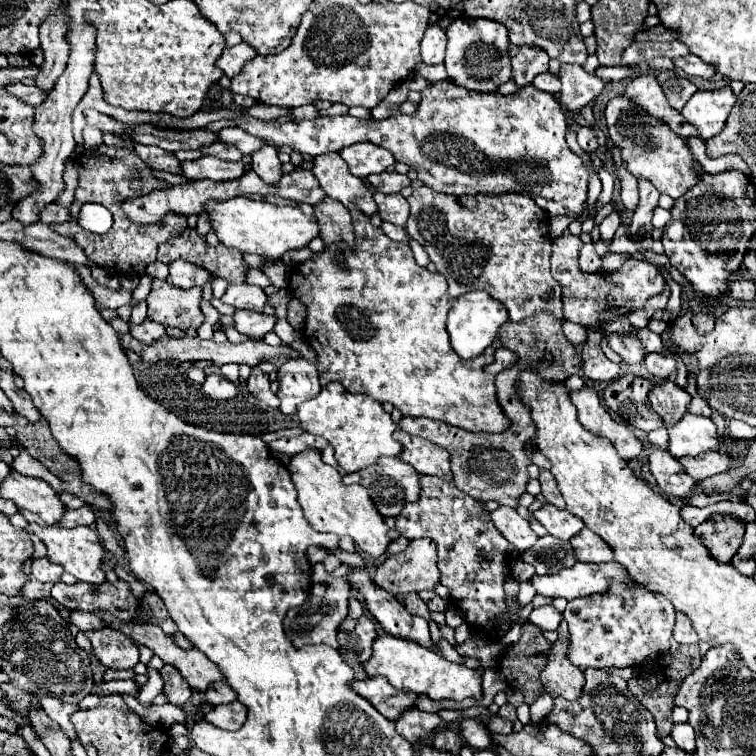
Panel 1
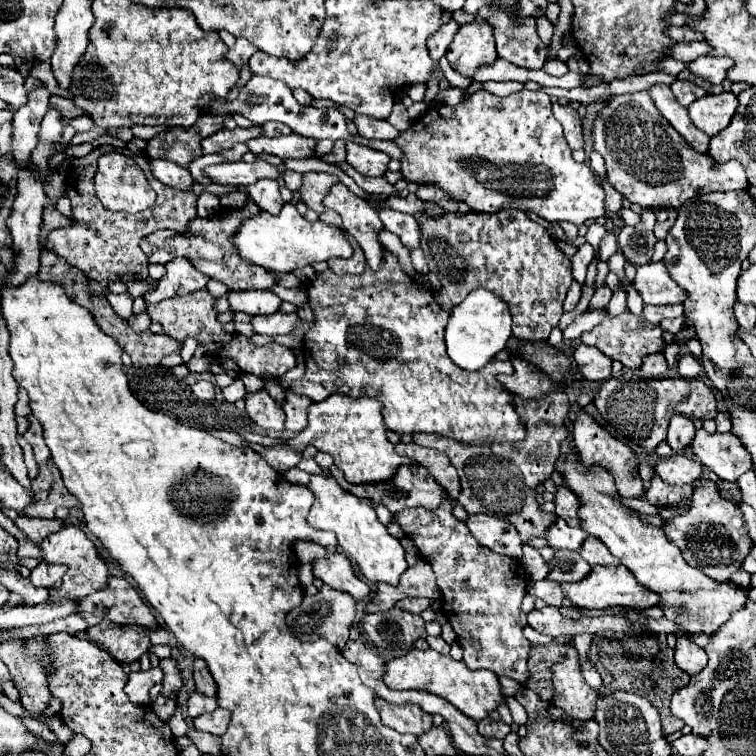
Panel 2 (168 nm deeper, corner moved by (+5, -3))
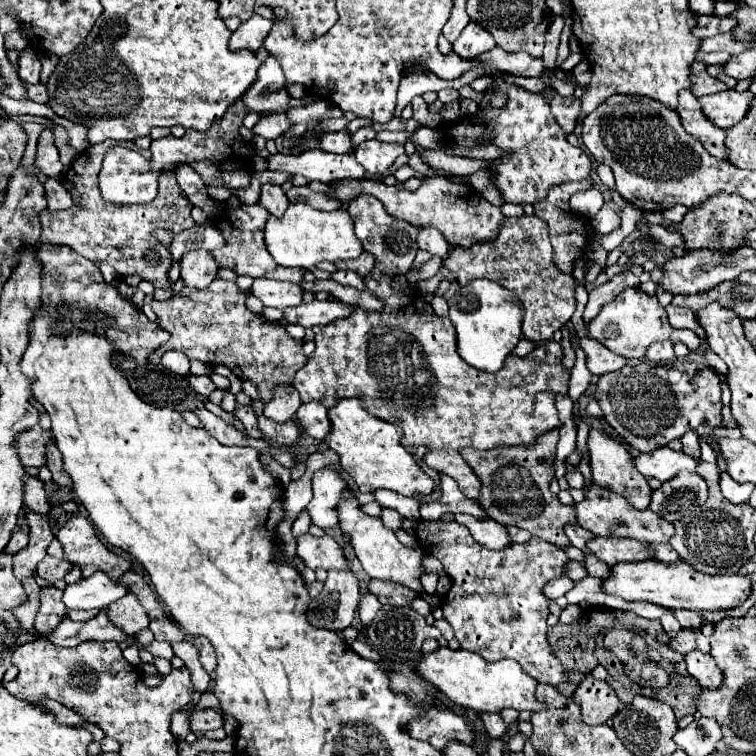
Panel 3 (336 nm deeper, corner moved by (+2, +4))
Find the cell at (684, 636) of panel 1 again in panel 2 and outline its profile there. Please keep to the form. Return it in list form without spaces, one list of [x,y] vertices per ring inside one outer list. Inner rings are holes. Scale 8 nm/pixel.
[[[677,632],[677,646],[675,646],[675,662],[681,670],[689,674],[697,674],[707,664],[707,654],[703,648],[699,648],[687,632]]]

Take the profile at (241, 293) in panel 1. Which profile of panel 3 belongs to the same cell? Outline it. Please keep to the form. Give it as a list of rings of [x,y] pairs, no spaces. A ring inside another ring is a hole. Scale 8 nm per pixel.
[[[254,279],[252,295],[256,295],[264,307],[276,307],[286,309],[302,303],[302,285],[300,283],[286,283],[286,281],[274,281],[274,279]]]

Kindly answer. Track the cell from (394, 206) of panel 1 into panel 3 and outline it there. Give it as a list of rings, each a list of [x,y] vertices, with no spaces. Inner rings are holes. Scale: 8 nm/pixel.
[[[418,227],[418,245],[420,249],[426,249],[430,251],[432,255],[438,255],[440,259],[448,257],[450,253],[450,243],[446,241],[446,237],[438,231],[438,229],[432,229],[432,227]]]

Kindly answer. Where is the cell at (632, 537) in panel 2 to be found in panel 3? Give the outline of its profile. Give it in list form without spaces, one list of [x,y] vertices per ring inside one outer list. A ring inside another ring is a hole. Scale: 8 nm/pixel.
[[[670,543],[654,545],[654,557],[656,557],[658,561],[664,561],[664,563],[674,563],[674,561],[678,561],[678,553],[670,547]]]

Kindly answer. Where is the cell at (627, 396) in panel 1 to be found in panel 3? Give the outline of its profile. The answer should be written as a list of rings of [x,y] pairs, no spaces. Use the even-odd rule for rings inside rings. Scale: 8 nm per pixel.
[[[672,363],[672,365],[626,365],[616,373],[600,377],[594,399],[604,411],[608,425],[636,451],[652,451],[668,445],[672,439],[680,439],[686,431],[696,431],[706,437],[716,451],[718,471],[726,473],[726,461],[720,457],[718,443],[714,441],[714,429],[722,423],[720,401],[720,377],[708,365],[702,363]]]

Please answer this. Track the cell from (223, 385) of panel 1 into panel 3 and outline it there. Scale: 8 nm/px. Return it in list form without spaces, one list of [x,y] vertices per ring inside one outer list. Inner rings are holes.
[[[192,375],[192,377],[188,377],[188,383],[190,383],[190,387],[192,387],[196,393],[200,393],[200,395],[204,395],[204,397],[208,397],[208,395],[216,389],[216,385],[212,383],[212,379],[210,379],[208,375],[202,375],[202,377]]]

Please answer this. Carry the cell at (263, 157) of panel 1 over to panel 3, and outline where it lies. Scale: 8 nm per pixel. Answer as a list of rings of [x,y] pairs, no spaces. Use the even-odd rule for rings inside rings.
[[[264,185],[258,203],[260,203],[270,215],[282,217],[284,211],[286,211],[286,207],[288,207],[288,197],[284,195],[282,187],[278,187],[278,185]]]

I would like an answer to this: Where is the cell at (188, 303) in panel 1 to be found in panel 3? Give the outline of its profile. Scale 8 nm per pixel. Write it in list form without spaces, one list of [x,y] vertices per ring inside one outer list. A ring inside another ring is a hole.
[[[214,279],[206,289],[184,287],[166,301],[152,301],[152,309],[158,315],[158,323],[170,333],[170,339],[148,357],[150,363],[160,363],[166,351],[176,349],[188,359],[224,365],[238,379],[256,383],[262,403],[272,401],[272,389],[278,383],[290,383],[294,373],[306,363],[302,351],[304,343],[292,339],[278,321],[252,313],[246,307],[246,293],[240,291],[236,283]]]

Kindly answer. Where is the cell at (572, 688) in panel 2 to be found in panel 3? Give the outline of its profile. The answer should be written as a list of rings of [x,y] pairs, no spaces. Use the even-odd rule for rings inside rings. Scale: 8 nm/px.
[[[586,675],[572,697],[582,707],[582,719],[594,727],[608,723],[622,705],[612,687],[608,683],[594,681],[592,675]]]

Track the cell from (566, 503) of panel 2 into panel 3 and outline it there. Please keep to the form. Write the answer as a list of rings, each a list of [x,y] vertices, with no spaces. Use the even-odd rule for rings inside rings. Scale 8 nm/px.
[[[598,485],[586,489],[586,499],[582,503],[576,503],[576,515],[580,527],[602,537],[630,537],[644,543],[668,543],[674,535],[674,525],[664,521],[660,515],[652,513],[650,509],[638,511],[630,507],[628,501],[624,501],[624,497],[620,497],[618,493],[610,489],[600,489]]]

